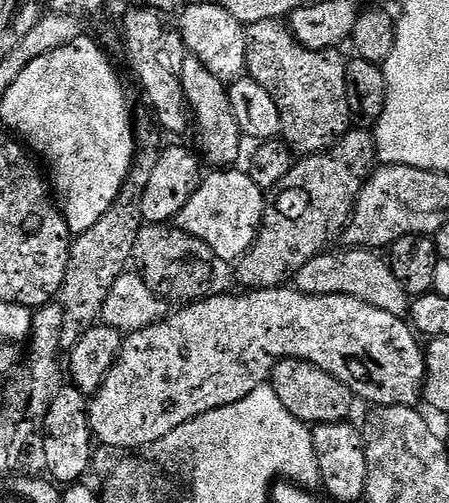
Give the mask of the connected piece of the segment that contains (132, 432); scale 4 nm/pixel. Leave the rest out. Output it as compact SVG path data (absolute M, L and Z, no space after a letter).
M276 286L273 290L247 290L239 292L243 294L219 294L212 293L211 297L203 298L199 302L192 302L184 305L174 314L168 313L163 321L153 324L144 330L138 330L126 335L123 339L123 350L119 353L119 358L113 364L109 376L101 384L101 388L90 399L89 409L91 411L91 432L94 441L100 447L110 448L116 452L139 452L142 446L154 447L173 428L181 428L189 420L201 416L205 412L213 412L213 408L221 408L225 404L237 404L237 400L245 400L253 388L261 388L268 385L273 368L282 358L300 358L306 362L311 362L317 368L329 372L329 376L337 376L341 384L345 384L355 393L356 399L363 398L372 407L377 406L415 406L420 401L423 392L423 383L427 380L427 356L424 347L419 346L420 339L413 329L410 321L389 316L389 312L381 312L381 308L373 308L373 304L365 304L353 296L344 294L306 294L287 286Z

